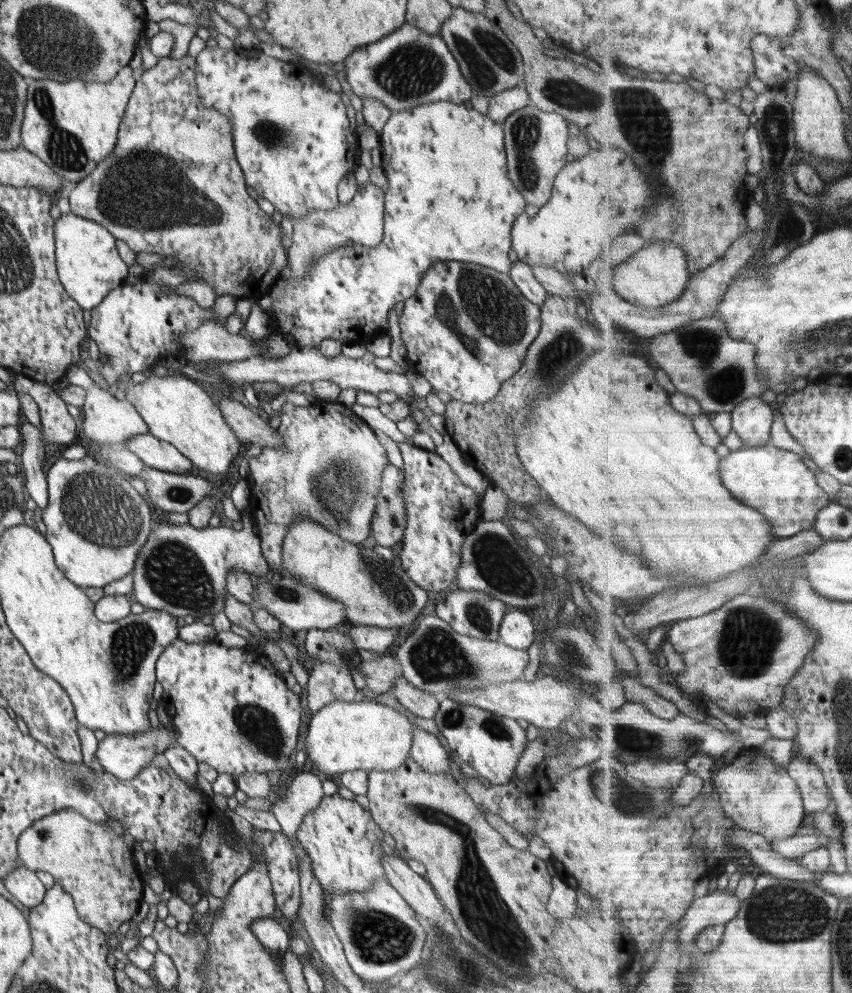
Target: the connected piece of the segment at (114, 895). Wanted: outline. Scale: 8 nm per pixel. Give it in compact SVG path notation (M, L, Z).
M74 809L58 811L35 820L32 826L19 836L17 847L19 859L22 860L24 867L32 872L50 873L55 883L60 884L64 892L72 896L78 917L106 935L117 935L120 926L132 920L134 914L138 912L145 881L124 836L116 834L108 825L93 823Z

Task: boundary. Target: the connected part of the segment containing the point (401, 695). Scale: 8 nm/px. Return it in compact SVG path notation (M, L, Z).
M404 676L394 681L394 687L390 691L412 714L422 718L435 718L440 703L438 697L410 685Z

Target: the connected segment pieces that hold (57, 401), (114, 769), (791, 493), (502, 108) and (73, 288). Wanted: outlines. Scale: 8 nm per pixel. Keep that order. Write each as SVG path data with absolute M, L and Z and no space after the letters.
M13 375L13 388L30 396L38 406L41 436L48 444L71 445L79 425L68 412L66 404L50 385L36 382L24 375Z
M151 726L150 730L137 732L137 734L106 734L99 741L95 756L98 758L103 770L120 780L132 780L157 754L162 754L168 747L176 744L176 733L173 727L160 729Z
M773 444L766 447L750 446L748 449L732 450L732 453L723 457L722 476L728 488L731 488L740 500L759 508L768 516L774 523L774 532L779 539L791 538L807 530L816 529L821 512L834 502L833 496L820 484L816 472L804 462L801 454Z
M524 86L503 90L488 98L488 115L494 122L503 123L512 112L530 106L528 91Z
M70 212L55 220L53 231L60 282L83 310L92 310L111 290L125 284L128 266L116 249L115 236L104 225Z

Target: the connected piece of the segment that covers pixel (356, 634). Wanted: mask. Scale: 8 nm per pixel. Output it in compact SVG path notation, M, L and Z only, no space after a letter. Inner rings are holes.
M368 625L352 626L347 632L349 639L354 641L358 649L371 650L387 654L386 650L392 651L394 640L399 640L399 627L382 628Z

